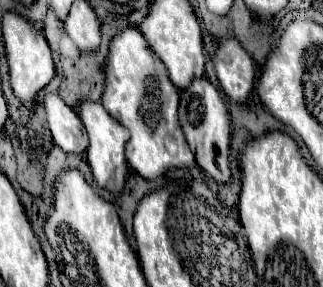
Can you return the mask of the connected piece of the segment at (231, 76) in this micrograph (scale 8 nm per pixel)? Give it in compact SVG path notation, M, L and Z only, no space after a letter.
M226 38L216 50L214 64L224 94L232 102L244 104L256 80L256 64L250 54L236 38Z

